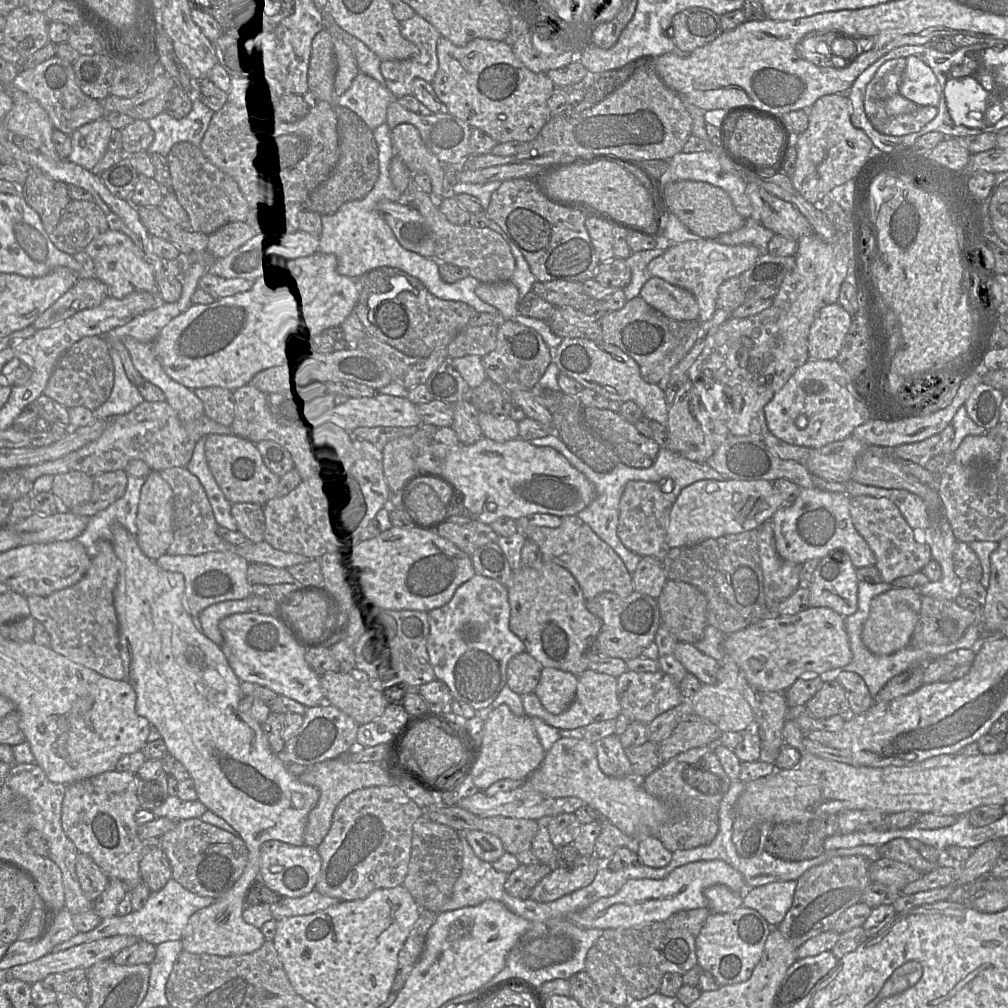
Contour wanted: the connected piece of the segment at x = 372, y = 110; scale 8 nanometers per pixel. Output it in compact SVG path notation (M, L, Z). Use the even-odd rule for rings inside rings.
M359 72L350 88L335 100L335 106L355 112L373 131L386 121L389 104L397 100L386 85Z

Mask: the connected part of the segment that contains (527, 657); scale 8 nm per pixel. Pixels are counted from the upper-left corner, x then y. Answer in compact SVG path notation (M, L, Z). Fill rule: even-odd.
M527 652L517 654L507 664L506 685L521 696L532 693L540 680L542 668L542 665Z

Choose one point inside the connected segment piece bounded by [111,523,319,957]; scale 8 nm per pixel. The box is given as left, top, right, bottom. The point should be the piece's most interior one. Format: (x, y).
(185, 686)

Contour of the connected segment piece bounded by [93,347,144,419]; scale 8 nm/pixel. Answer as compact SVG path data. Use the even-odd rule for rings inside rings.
M111 347L109 352L114 366L114 384L109 398L93 411L96 419L129 413L144 401L137 386L128 379L118 352Z

